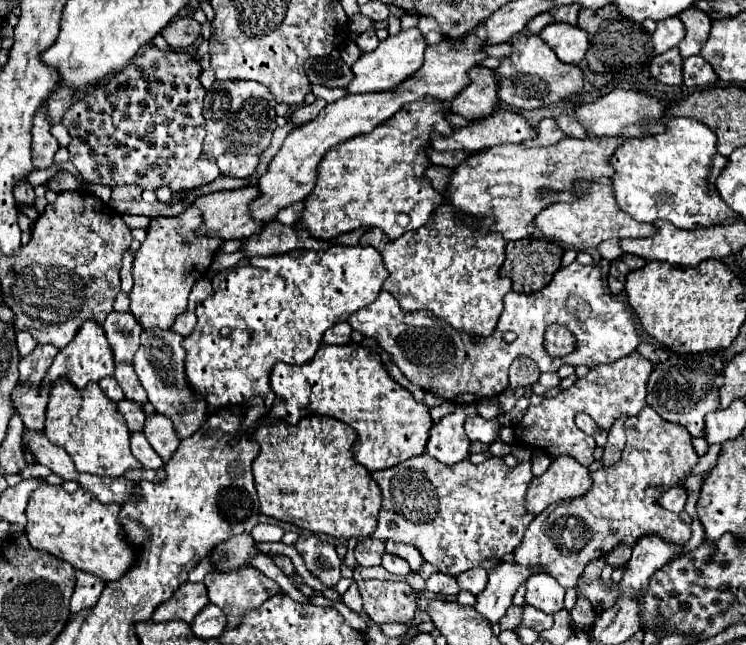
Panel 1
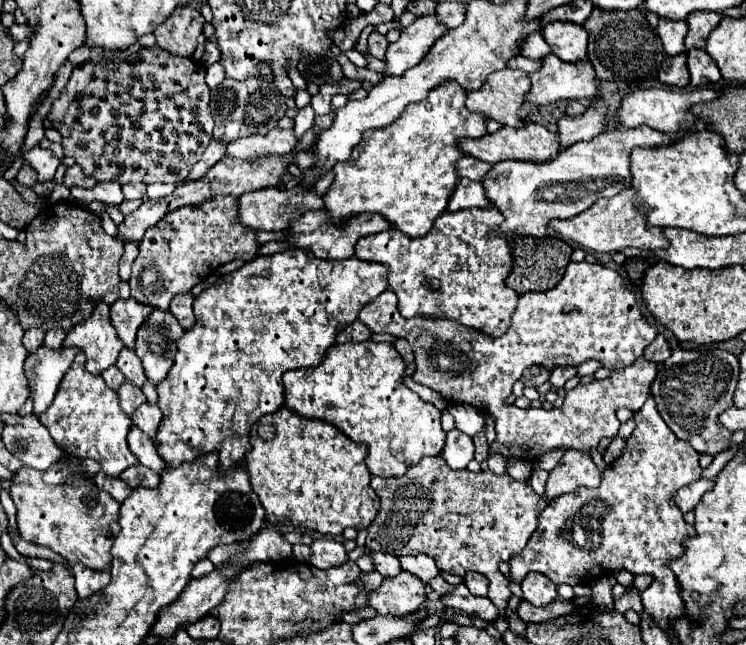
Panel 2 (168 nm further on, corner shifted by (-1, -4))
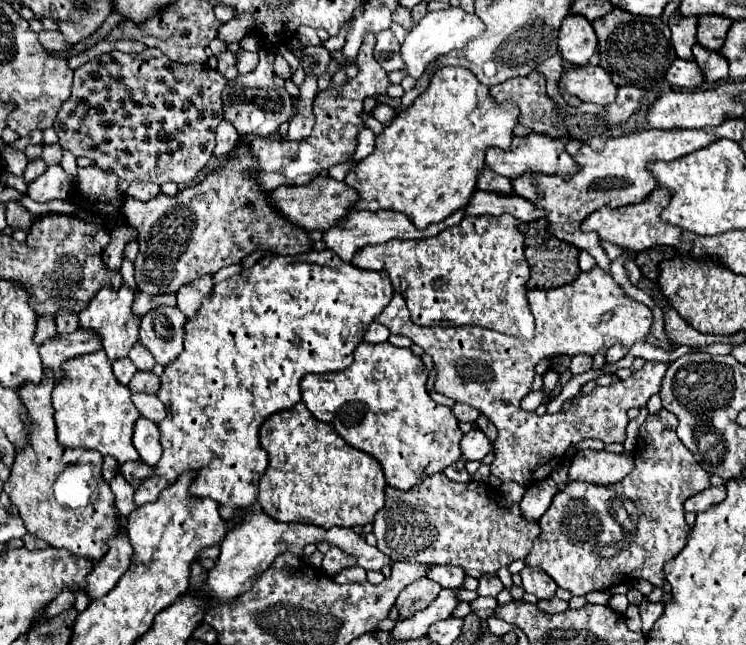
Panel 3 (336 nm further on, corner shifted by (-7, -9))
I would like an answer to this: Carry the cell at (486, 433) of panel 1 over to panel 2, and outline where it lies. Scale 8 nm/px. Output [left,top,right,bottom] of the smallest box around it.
[447,403,483,435]

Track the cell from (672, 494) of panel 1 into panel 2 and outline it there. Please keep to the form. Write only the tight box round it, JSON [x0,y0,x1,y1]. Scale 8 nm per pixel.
[675,479,715,513]

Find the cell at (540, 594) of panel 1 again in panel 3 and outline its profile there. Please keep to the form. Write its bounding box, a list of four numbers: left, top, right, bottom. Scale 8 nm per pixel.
[519,566,557,600]

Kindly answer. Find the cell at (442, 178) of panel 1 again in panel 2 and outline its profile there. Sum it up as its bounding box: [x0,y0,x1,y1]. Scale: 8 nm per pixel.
[449,177,491,211]

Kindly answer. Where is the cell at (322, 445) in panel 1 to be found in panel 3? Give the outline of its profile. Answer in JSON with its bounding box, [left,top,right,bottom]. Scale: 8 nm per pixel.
[257,402,387,530]

